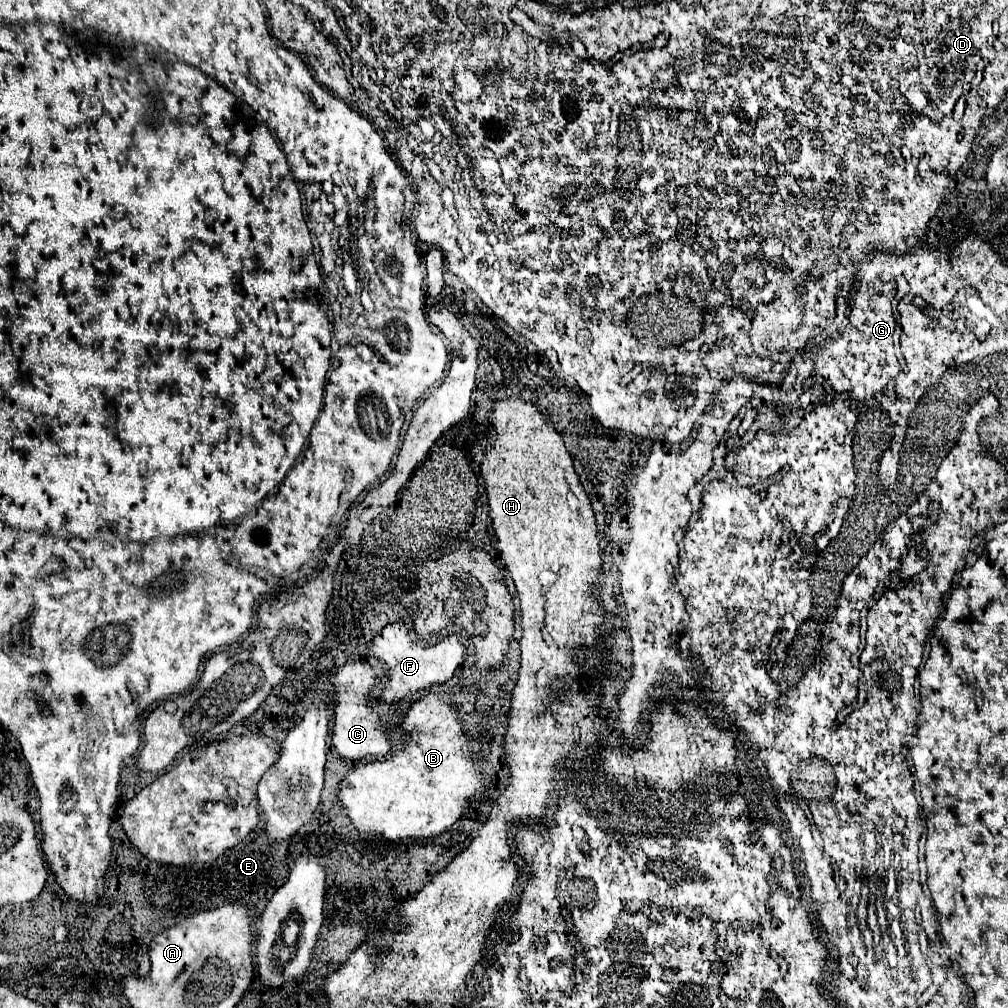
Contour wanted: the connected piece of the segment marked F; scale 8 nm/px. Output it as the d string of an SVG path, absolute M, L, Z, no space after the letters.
M394 622L388 624L380 634L376 634L368 654L378 658L386 666L386 680L380 698L384 702L396 702L426 686L446 682L448 678L452 678L456 668L464 662L466 644L460 634L446 634L436 644L420 642L414 638L412 630L408 630L408 624Z

